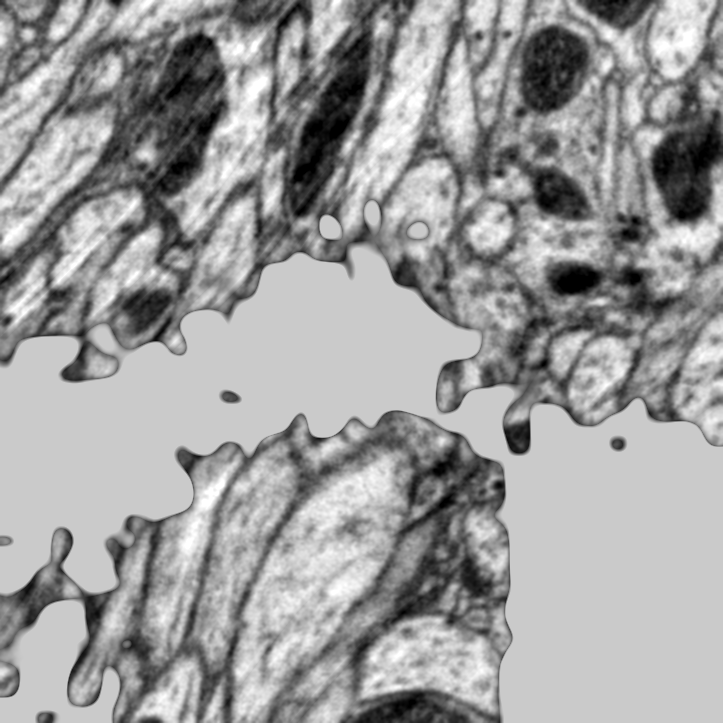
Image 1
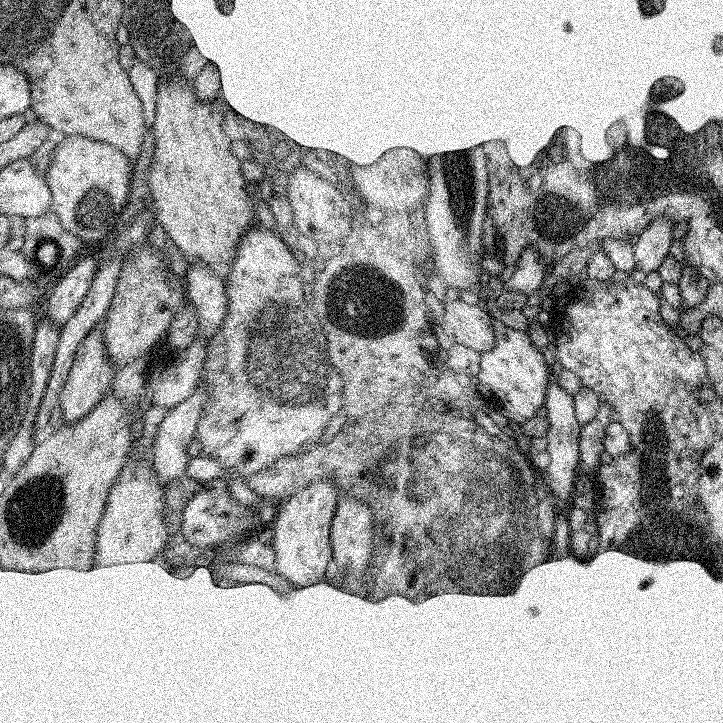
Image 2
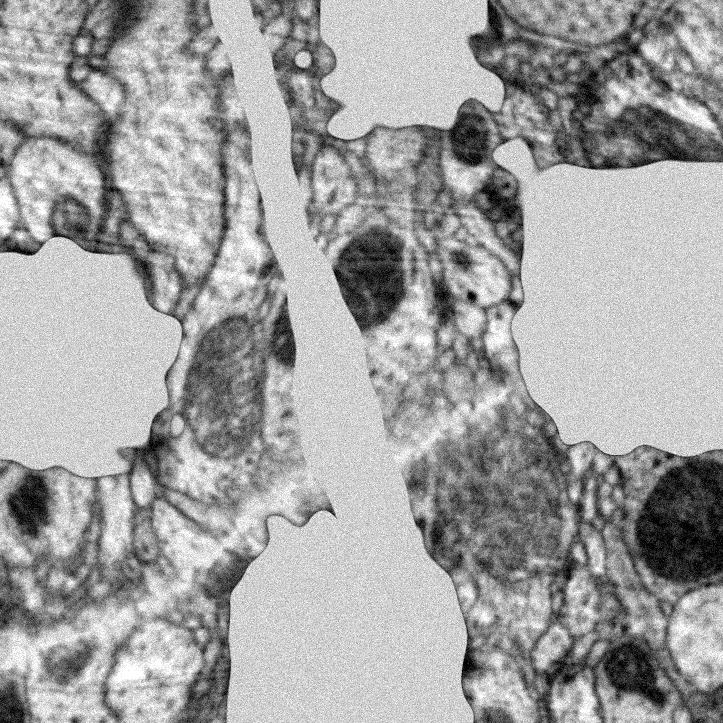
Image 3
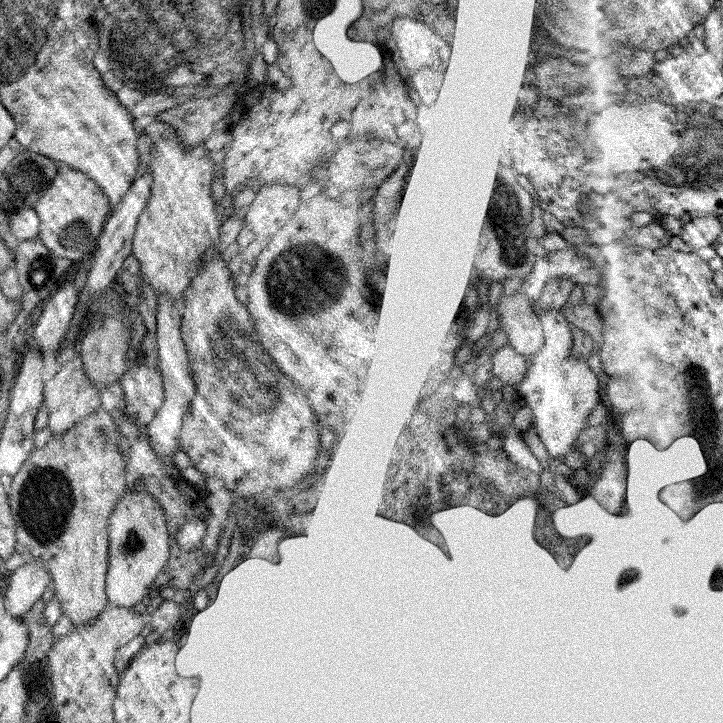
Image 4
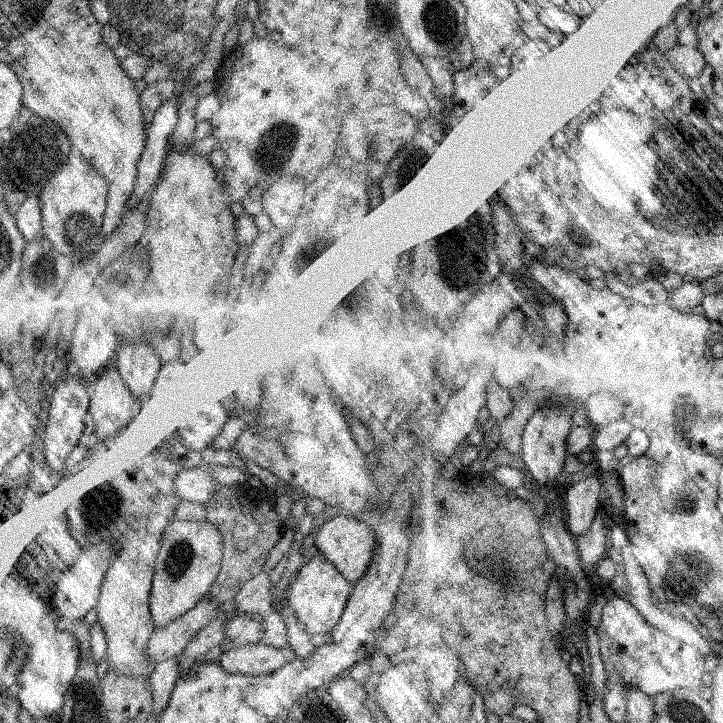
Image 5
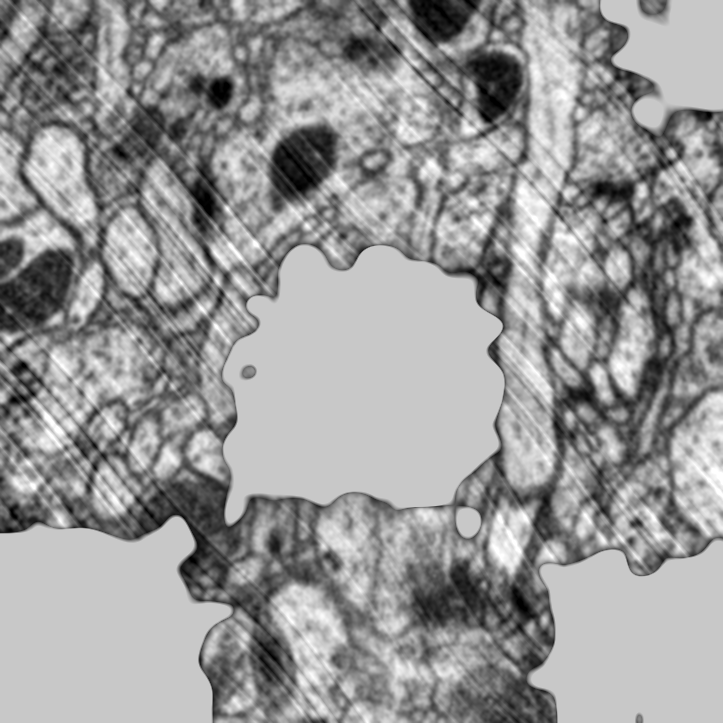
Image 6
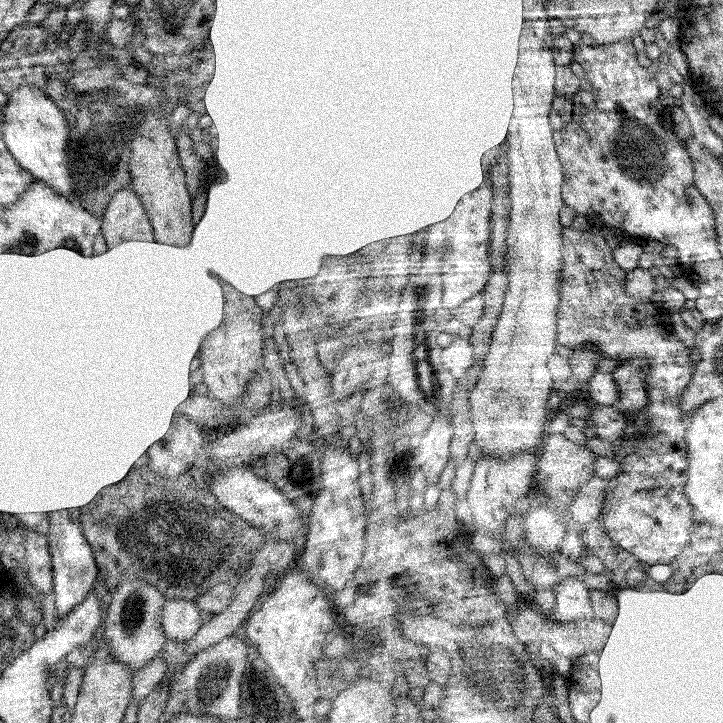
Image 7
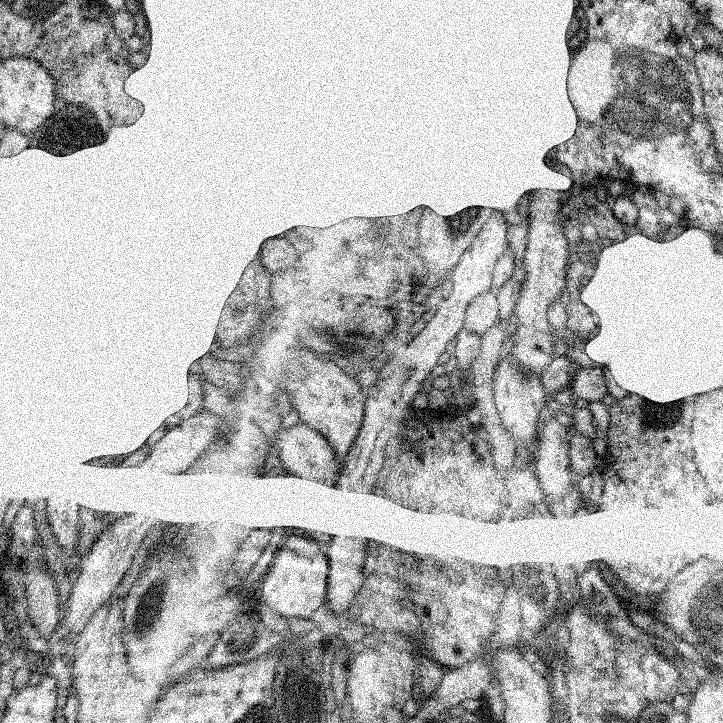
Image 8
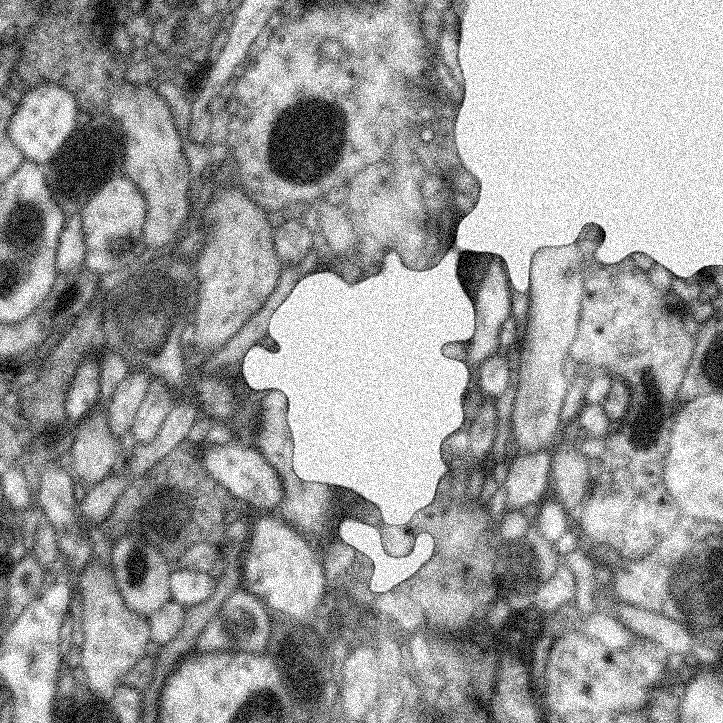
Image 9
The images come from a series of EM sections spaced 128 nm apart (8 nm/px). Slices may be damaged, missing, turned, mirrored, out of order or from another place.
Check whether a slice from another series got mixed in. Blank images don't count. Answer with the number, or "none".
1

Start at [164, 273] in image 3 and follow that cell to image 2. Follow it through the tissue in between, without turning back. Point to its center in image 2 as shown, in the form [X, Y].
[206, 290]

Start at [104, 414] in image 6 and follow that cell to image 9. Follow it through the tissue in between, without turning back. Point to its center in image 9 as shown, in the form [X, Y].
[83, 395]

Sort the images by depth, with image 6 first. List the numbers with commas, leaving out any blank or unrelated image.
6, 7, 9, 8, 5, 4, 2, 3

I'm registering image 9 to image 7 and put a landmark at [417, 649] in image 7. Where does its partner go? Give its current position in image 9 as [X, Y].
[406, 632]

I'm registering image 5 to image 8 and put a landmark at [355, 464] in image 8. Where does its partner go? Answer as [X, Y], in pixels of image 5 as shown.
[384, 541]

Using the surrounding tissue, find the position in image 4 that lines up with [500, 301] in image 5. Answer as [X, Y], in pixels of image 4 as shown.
[542, 280]

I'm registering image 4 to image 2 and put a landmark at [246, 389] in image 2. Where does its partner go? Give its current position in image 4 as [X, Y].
[214, 404]

